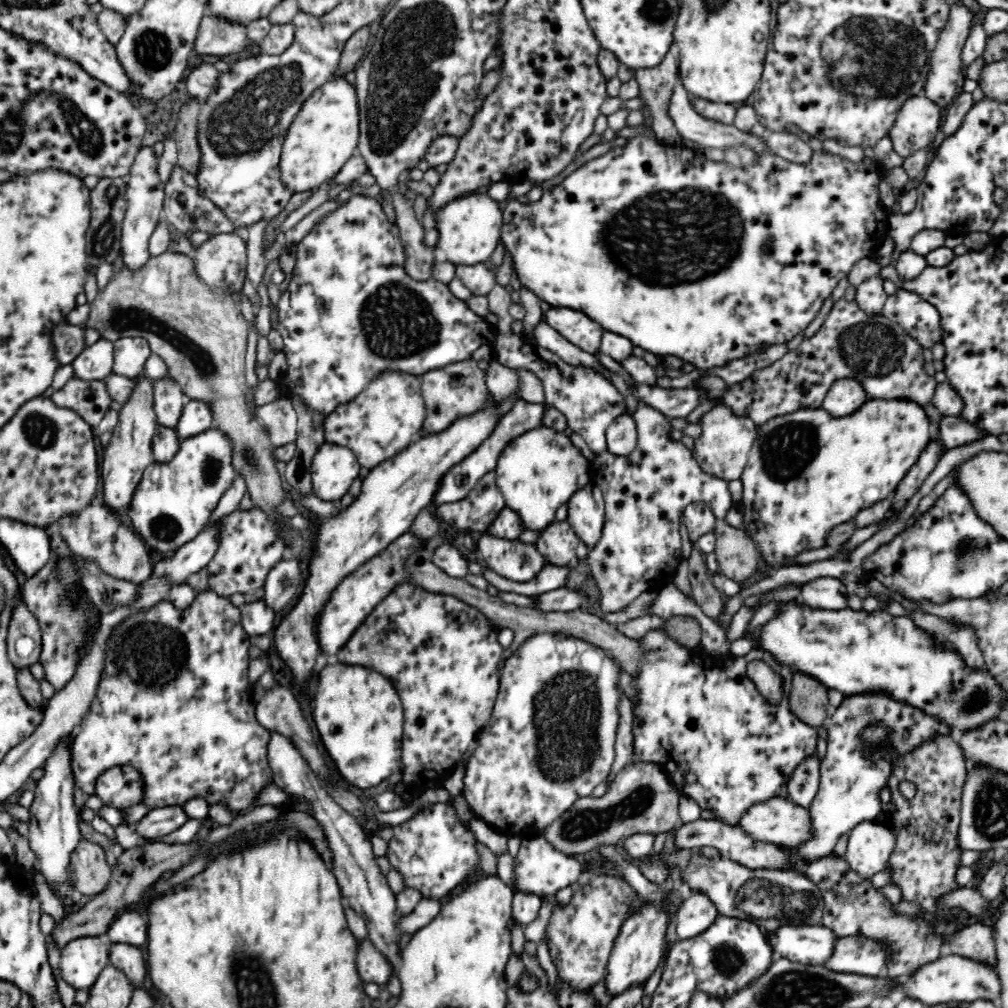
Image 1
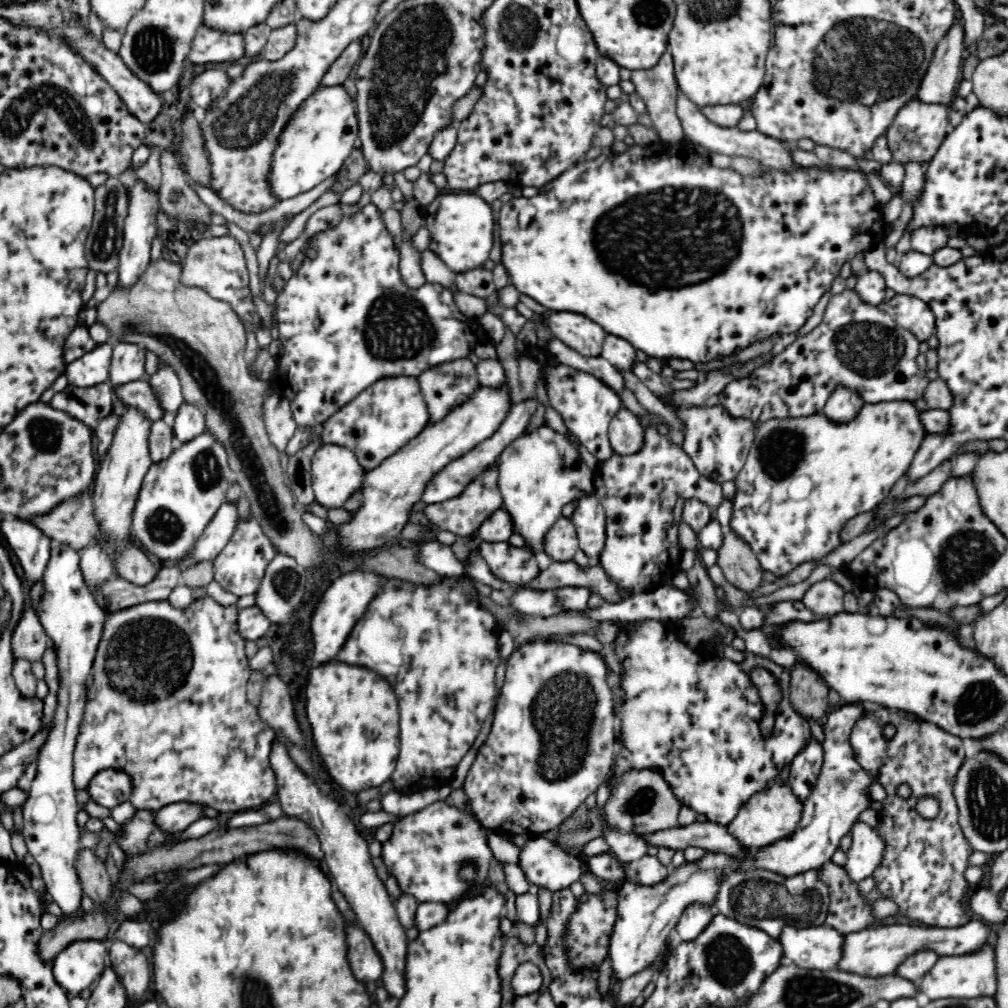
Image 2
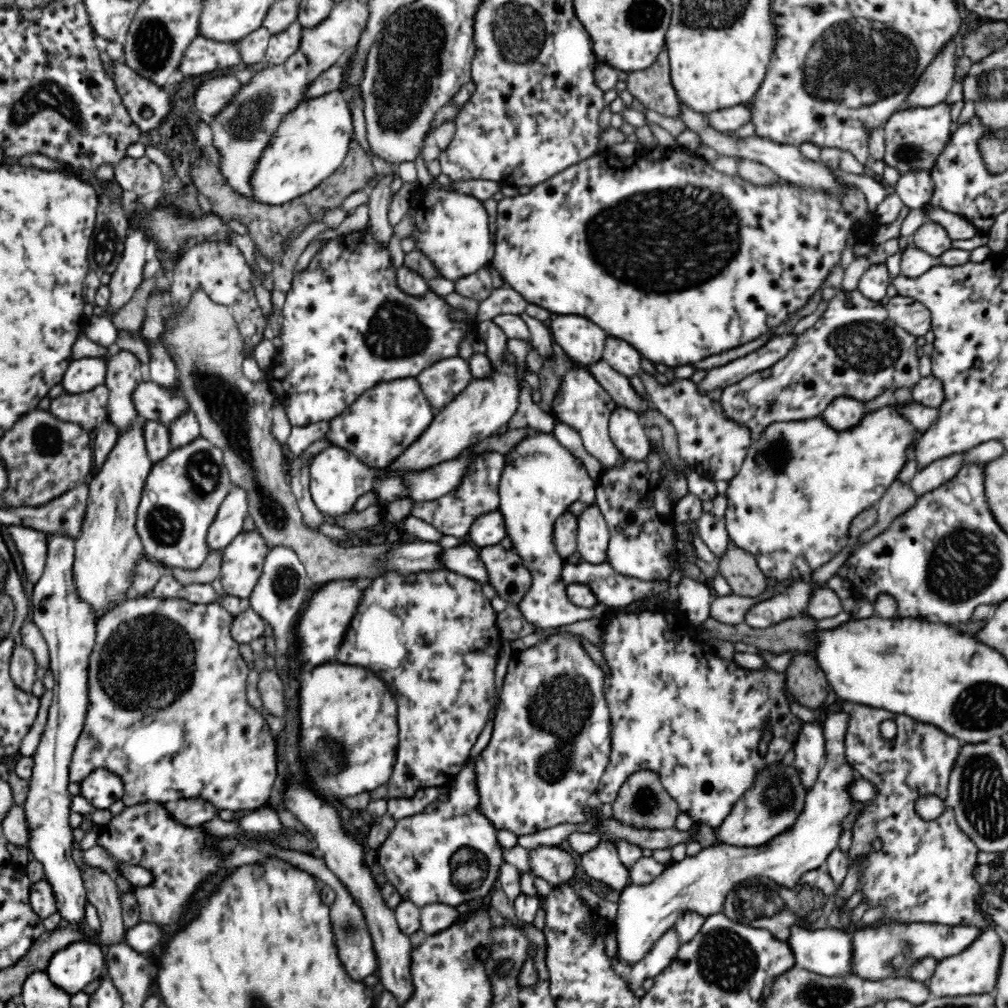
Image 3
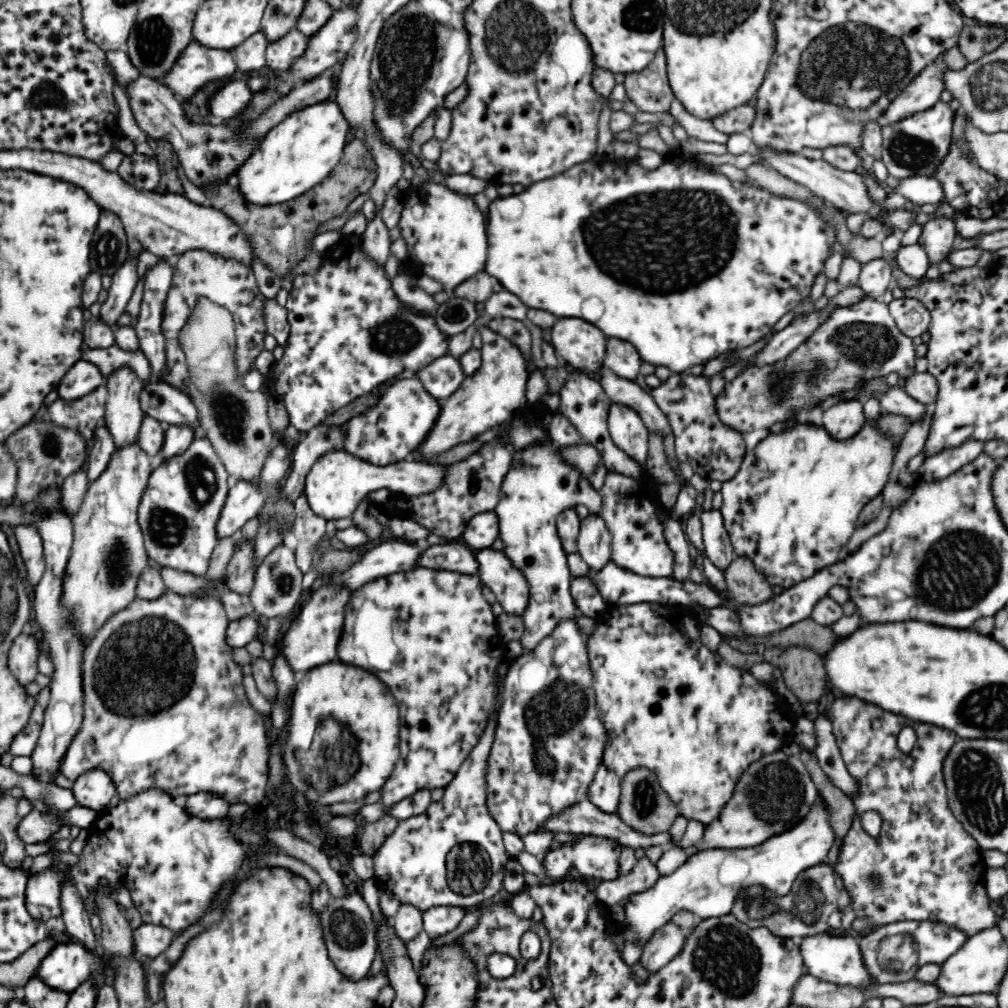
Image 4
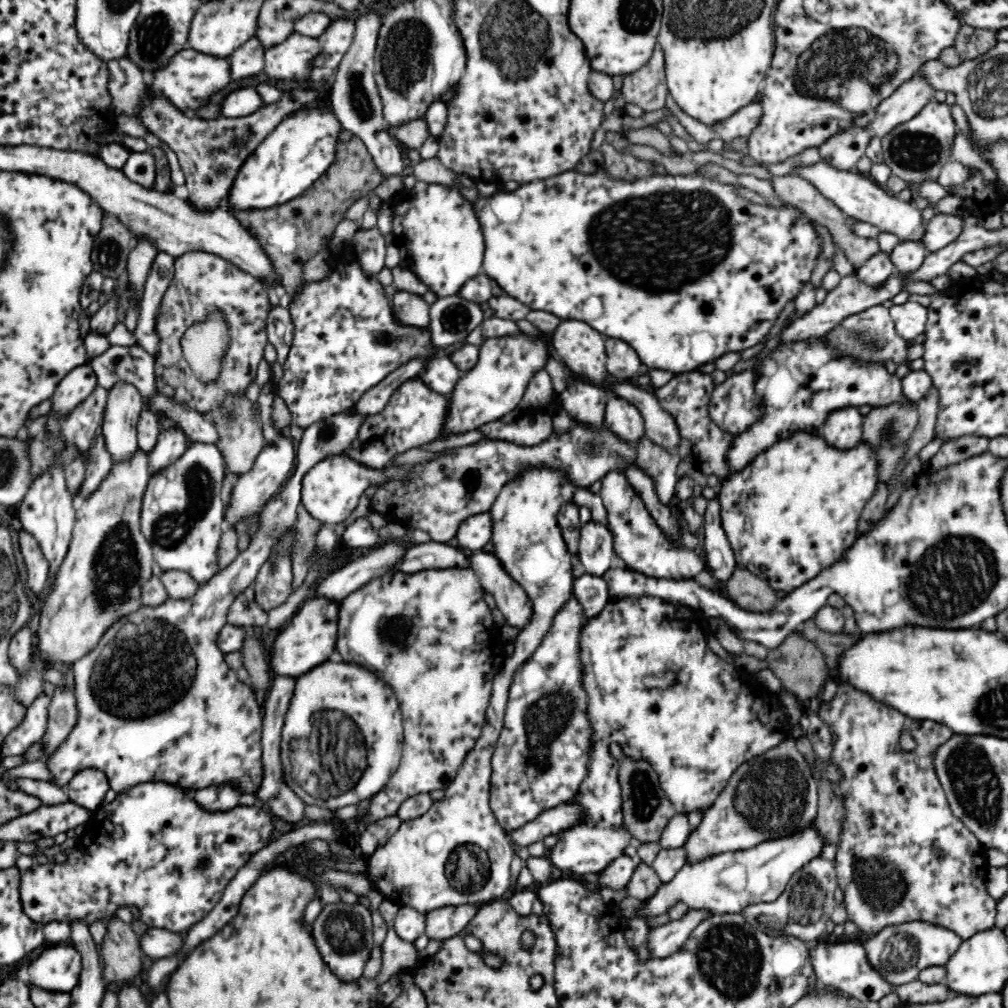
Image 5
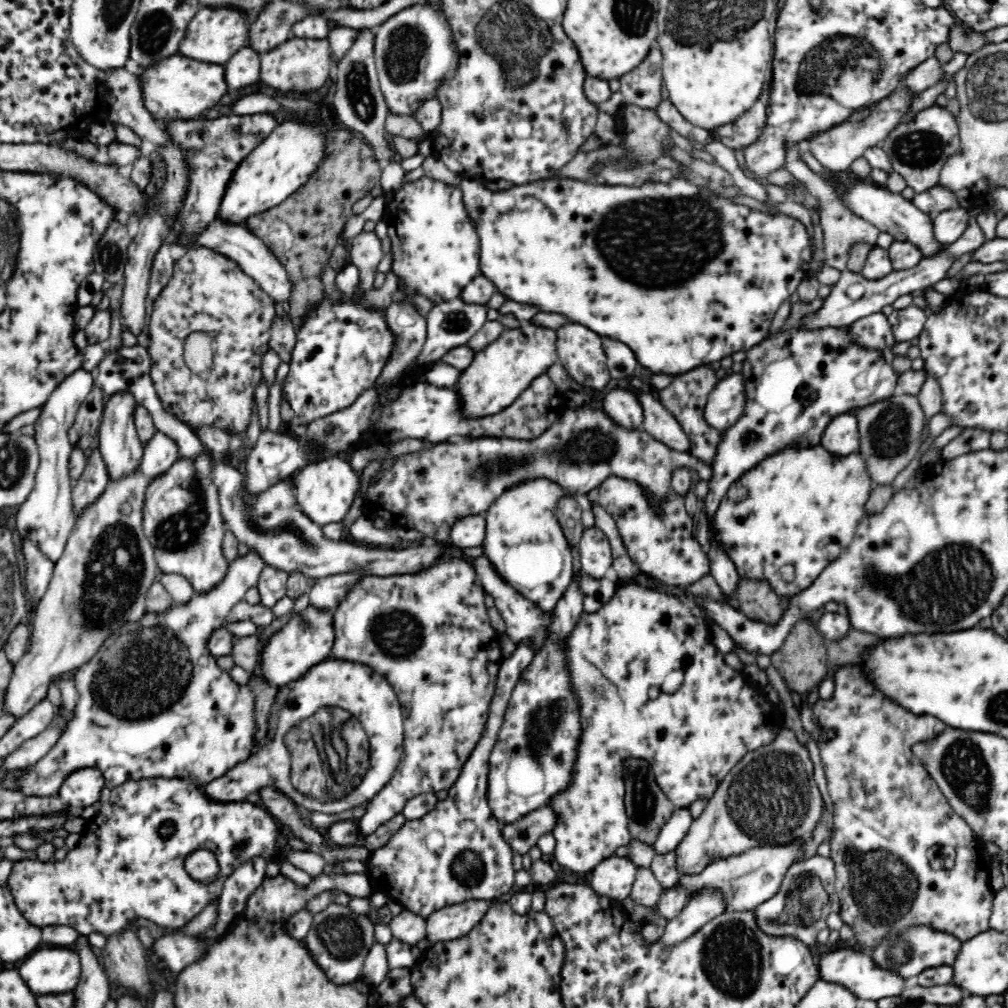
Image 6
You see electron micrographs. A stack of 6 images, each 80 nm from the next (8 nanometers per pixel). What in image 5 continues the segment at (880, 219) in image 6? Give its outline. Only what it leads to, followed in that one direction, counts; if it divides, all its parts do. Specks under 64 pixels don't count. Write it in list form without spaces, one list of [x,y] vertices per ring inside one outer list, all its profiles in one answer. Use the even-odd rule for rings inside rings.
[[[822,161],[813,166],[798,164],[795,174],[810,181],[822,193],[822,196],[834,202],[834,205],[838,206],[838,209],[850,219],[869,222],[877,226],[880,232],[892,232],[896,234],[899,242],[914,241],[923,244],[926,226],[922,221],[922,211],[913,203],[903,201],[894,193],[884,190],[866,174],[838,170]]]

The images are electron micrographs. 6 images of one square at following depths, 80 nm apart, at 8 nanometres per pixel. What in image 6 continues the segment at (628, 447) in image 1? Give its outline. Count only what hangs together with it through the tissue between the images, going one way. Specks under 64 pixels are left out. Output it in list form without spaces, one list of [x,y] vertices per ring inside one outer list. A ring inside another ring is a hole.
[[[615,387],[602,398],[601,402],[604,412],[614,423],[630,430],[643,427],[644,409],[634,389]]]

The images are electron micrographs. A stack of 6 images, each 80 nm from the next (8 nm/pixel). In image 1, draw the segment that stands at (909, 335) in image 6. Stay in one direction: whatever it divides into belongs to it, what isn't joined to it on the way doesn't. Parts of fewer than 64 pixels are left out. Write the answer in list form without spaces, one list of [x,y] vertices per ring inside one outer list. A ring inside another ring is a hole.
[[[898,289],[886,299],[881,313],[905,328],[923,348],[942,341],[940,313],[916,293]]]

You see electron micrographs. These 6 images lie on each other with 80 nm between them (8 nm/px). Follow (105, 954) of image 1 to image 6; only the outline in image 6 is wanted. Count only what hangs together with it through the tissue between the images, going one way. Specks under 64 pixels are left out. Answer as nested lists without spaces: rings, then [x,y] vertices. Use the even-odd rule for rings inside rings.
[[[51,946],[34,951],[30,956],[23,959],[21,964],[16,967],[16,970],[35,996],[58,995],[60,993],[72,993],[78,986],[82,964],[80,956],[74,949]]]

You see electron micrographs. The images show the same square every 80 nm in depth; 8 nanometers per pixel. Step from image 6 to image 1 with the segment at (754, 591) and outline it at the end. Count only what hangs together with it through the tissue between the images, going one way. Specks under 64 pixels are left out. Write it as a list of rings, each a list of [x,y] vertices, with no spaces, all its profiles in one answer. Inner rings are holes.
[[[716,518],[716,553],[721,572],[740,586],[752,584],[758,573],[759,553],[751,538],[742,530]]]

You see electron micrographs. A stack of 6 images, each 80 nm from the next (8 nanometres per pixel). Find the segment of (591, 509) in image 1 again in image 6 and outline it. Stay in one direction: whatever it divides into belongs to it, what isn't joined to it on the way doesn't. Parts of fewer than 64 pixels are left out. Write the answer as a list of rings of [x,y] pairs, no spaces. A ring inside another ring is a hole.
[[[596,527],[585,529],[579,546],[581,574],[595,579],[604,578],[613,563],[611,547],[604,532]]]

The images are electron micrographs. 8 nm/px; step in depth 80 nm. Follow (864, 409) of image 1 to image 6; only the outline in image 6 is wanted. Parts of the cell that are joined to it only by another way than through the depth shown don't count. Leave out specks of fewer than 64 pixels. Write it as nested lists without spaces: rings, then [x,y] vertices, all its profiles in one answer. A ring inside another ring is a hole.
[[[821,445],[804,450],[790,448],[790,452],[766,457],[730,486],[718,510],[709,519],[710,541],[715,542],[734,563],[740,578],[766,582],[780,598],[792,598],[806,590],[850,545],[858,522],[866,512],[873,486],[864,459],[858,452],[838,458],[828,454]],[[786,564],[795,568],[796,579],[792,583],[782,581],[778,573],[780,566]]]

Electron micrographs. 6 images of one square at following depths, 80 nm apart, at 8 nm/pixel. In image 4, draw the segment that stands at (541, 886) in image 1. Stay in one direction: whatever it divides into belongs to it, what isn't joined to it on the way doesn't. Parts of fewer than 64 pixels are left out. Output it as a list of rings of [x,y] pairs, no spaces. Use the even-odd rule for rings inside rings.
[[[575,834],[574,840],[562,842],[552,846],[545,854],[542,861],[546,875],[552,878],[564,876],[571,868],[576,869],[583,876],[593,876],[601,880],[614,880],[618,878],[618,860],[621,855],[623,844],[613,838],[601,834]]]

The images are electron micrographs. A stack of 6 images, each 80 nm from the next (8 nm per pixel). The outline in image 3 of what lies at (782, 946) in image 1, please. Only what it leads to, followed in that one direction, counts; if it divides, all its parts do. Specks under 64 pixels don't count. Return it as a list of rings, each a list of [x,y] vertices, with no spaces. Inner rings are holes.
[[[794,926],[792,928],[792,936],[790,936],[788,942],[792,946],[792,951],[794,951],[796,966],[801,969],[827,977],[856,975],[856,971],[854,971],[852,938],[840,929],[831,928],[814,932],[814,930],[804,930]]]

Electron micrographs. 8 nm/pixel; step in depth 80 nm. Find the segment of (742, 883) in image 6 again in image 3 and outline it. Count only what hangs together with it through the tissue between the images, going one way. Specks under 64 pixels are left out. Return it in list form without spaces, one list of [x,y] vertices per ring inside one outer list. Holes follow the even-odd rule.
[[[841,709],[829,715],[826,721],[823,722],[823,734],[821,734],[821,738],[823,739],[825,754],[827,754],[825,756],[827,761],[820,769],[813,787],[808,791],[802,814],[790,827],[789,831],[783,832],[781,835],[772,838],[770,842],[757,847],[743,848],[723,845],[722,843],[712,845],[702,849],[696,855],[688,855],[683,860],[674,862],[672,866],[664,869],[650,884],[646,886],[626,886],[622,890],[620,901],[617,903],[618,916],[616,916],[613,922],[615,930],[610,940],[617,963],[625,960],[632,966],[636,965],[650,951],[654,942],[662,937],[670,928],[673,928],[676,920],[686,912],[696,912],[704,918],[714,916],[714,914],[724,914],[726,896],[749,878],[766,877],[766,880],[776,882],[784,890],[795,890],[796,883],[805,872],[825,867],[826,858],[838,846],[838,838],[843,833],[840,822],[850,812],[850,808],[856,804],[856,801],[848,793],[850,782],[858,774],[844,759],[846,722],[848,722],[848,713],[844,713]]]

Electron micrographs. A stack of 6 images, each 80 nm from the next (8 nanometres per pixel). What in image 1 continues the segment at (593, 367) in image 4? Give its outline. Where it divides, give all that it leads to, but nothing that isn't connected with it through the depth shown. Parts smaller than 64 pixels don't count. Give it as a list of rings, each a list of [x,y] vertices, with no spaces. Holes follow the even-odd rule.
[[[551,307],[542,318],[579,349],[593,355],[600,352],[604,330],[602,325],[590,320],[586,314],[576,310]]]

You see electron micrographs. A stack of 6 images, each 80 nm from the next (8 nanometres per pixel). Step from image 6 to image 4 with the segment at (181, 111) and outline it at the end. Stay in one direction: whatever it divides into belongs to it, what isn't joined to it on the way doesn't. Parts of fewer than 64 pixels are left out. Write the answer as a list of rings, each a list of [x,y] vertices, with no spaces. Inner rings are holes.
[[[192,41],[182,52],[175,66],[162,76],[161,82],[182,98],[189,101],[195,92],[210,82],[220,82],[232,77],[237,70],[232,52],[210,49]]]

